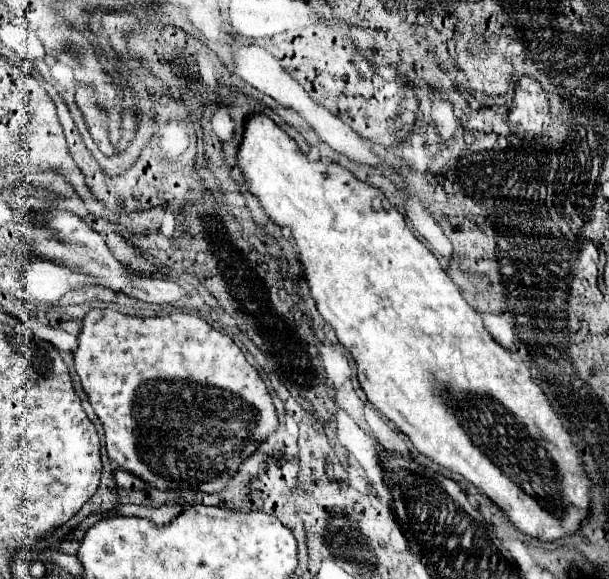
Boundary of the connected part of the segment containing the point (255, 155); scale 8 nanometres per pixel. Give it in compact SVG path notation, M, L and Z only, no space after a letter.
M260 112L250 114L244 120L244 134L242 134L242 140L240 140L240 146L236 152L236 162L238 162L238 168L244 176L244 182L250 190L250 194L260 202L266 216L276 226L288 228L292 232L294 240L298 244L298 254L300 254L300 262L304 268L304 278L310 286L310 296L314 298L320 316L334 328L338 342L352 354L352 358L358 366L358 382L360 382L362 390L366 392L366 398L380 412L384 412L412 440L412 444L416 446L418 452L430 456L440 466L444 466L456 474L462 474L466 480L470 480L474 486L478 486L492 502L496 502L510 516L510 520L514 522L516 528L524 530L526 534L530 534L534 538L550 540L550 542L558 540L566 534L572 534L578 528L580 520L586 518L590 512L590 480L584 474L582 460L578 460L578 454L574 452L574 444L570 444L568 432L562 428L556 412L550 408L542 388L538 384L534 384L534 380L530 376L530 368L522 362L516 362L506 348L502 348L500 344L494 342L494 338L484 328L480 316L464 302L458 286L446 276L438 258L406 226L404 214L398 212L388 202L388 198L384 196L384 192L380 188L360 182L344 166L340 166L336 162L330 162L330 164L312 162L274 120L270 120L266 114L260 114Z

